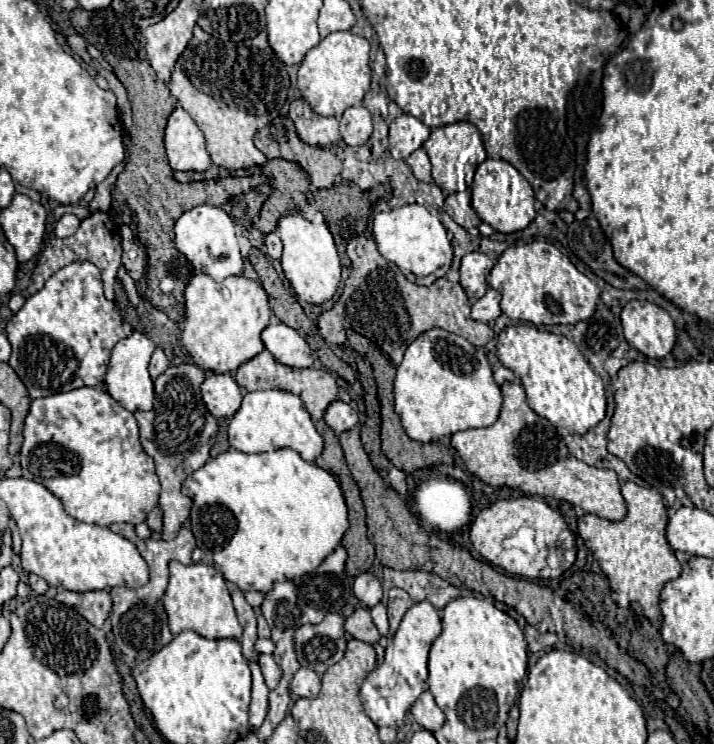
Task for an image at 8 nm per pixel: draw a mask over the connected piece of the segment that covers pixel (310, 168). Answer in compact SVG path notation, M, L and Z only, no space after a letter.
M292 127L288 129L286 137L288 137L288 145L292 147L294 161L310 175L312 185L318 189L332 187L342 171L342 161L336 157L336 153L302 143Z

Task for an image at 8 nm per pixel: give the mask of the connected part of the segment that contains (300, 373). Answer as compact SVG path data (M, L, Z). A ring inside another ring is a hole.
M262 351L260 355L256 355L254 359L250 359L248 363L242 363L236 371L236 383L246 389L246 391L262 391L262 389L284 389L284 391L290 391L290 393L296 393L302 397L302 401L306 403L306 409L308 413L312 415L314 421L322 419L328 405L332 401L338 399L338 385L336 385L336 379L324 371L324 369L314 369L314 367L308 367L308 369L292 369L292 367L286 367L282 363L278 363L270 351Z

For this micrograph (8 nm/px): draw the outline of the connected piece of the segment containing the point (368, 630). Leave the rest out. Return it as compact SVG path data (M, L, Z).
M356 609L348 619L346 619L346 631L354 637L354 639L360 639L364 643L378 643L380 641L380 633L376 629L376 625L372 623L372 617L370 617L370 611L368 609Z

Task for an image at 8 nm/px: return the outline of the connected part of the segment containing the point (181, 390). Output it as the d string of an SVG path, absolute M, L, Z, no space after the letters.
M190 363L170 365L164 371L164 375L154 379L154 393L156 393L154 409L134 413L140 427L142 445L146 453L154 459L156 475L162 485L160 507L164 511L164 529L162 529L164 541L174 539L182 523L188 519L192 509L192 499L180 491L182 481L210 459L210 447L214 445L218 433L216 417L210 415L200 395L200 385L204 383L204 379L206 379L204 369L196 365Z

